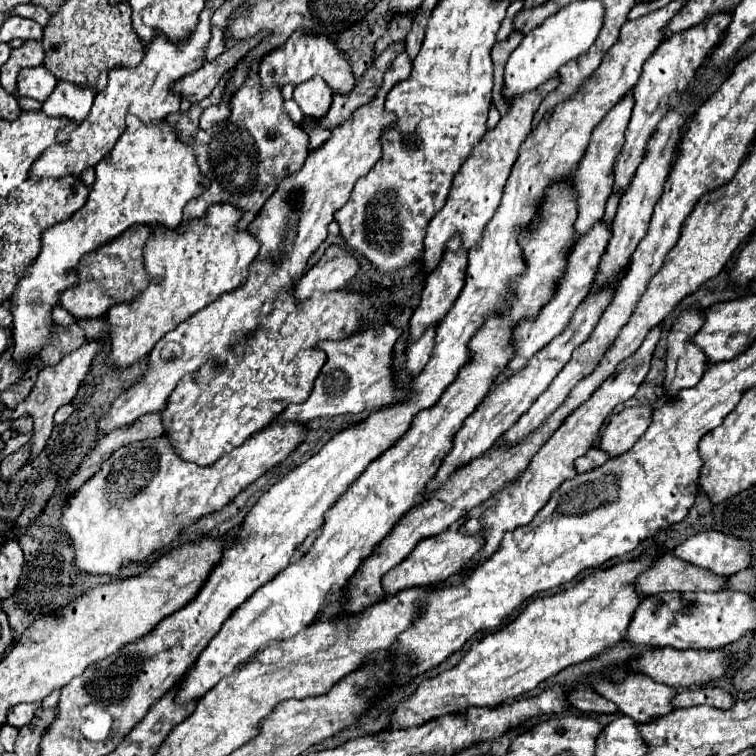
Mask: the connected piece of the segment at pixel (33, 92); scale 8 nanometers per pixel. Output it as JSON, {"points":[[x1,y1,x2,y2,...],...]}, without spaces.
{"points":[[45,66,25,68,19,72,17,92,19,92,19,96,33,98,37,102,45,102,49,98,49,94,53,92,55,84,57,84,57,78]]}

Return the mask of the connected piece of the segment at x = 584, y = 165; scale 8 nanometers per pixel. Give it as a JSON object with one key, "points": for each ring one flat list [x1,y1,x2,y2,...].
{"points":[[625,94,621,98,621,102,617,102,605,116,605,120,593,130,593,136,589,140,589,146,585,150,585,156,581,158,577,172,573,176,573,184,577,190,577,222,575,222,575,230,577,234,585,234,595,222,599,222,603,218,605,212,605,202,613,192,613,164,623,148,625,142,625,130,629,124,629,116,633,110,633,94]]}

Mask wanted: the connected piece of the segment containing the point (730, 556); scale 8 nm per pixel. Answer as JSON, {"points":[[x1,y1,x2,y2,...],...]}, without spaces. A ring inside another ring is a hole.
{"points":[[701,532,681,542,673,556,691,562,717,576,733,576,749,566,749,544,721,532]]}

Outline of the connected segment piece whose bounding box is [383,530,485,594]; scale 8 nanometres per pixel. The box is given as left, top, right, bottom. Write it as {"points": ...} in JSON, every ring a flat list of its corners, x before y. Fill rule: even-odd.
{"points":[[445,530,441,534,423,538,415,550,393,570,389,570,383,576,383,586,387,588,387,594,397,594,399,590,407,588,419,588,419,586,435,586,439,582,445,582,451,574,457,574,463,570,465,564,471,562,471,558,483,548,485,538,481,534,461,534,459,530]]}

